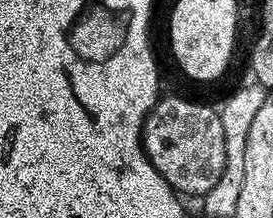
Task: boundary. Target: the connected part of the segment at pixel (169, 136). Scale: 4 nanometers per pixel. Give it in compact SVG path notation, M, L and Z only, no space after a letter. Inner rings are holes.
M160 97L143 125L143 150L147 159L161 172L176 194L186 196L192 194L196 200L202 199L221 180L225 172L227 157L225 156L225 128L221 124L221 116L216 107L206 106L203 102L190 102L187 98Z

